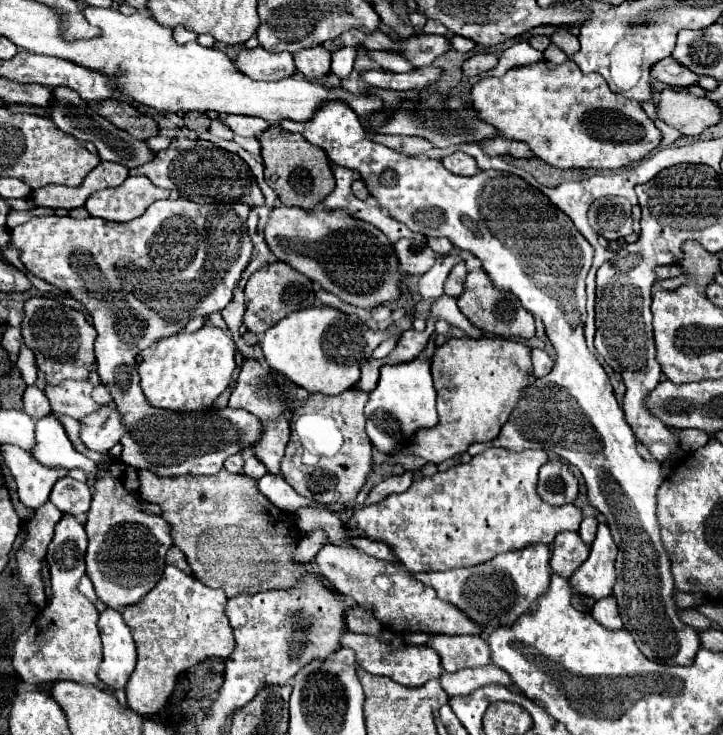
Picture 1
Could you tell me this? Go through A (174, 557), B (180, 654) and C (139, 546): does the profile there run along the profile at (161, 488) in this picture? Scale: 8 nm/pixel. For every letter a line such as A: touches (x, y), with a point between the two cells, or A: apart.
A: touches (184, 556)
B: touches (209, 586)
C: touches (169, 527)

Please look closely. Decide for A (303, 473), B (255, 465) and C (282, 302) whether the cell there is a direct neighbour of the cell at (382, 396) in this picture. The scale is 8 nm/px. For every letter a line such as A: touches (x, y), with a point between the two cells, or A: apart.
A: touches (365, 421)
B: apart
C: apart

